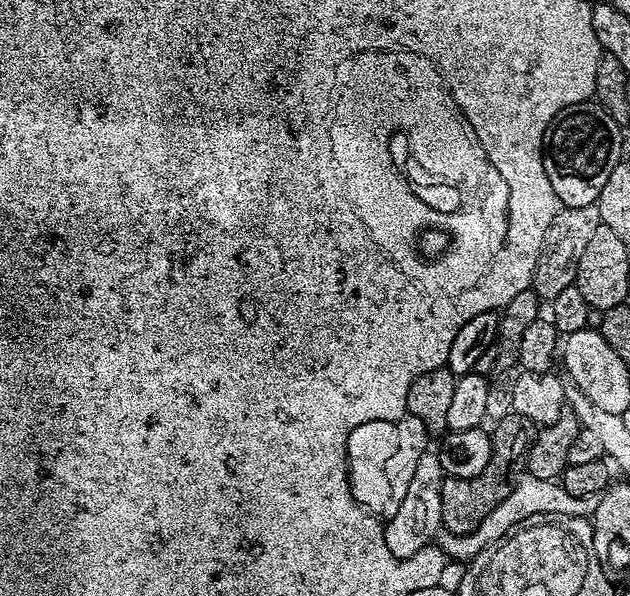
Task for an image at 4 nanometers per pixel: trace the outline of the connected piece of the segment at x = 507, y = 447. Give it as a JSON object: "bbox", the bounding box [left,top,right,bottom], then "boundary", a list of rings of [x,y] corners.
{"bbox":[441,412,537,521],"boundary":[[[511,412],[500,421],[494,422],[491,434],[491,458],[489,467],[481,471],[481,475],[473,475],[473,479],[457,479],[444,476],[441,487],[441,516],[447,521],[479,521],[484,513],[495,505],[499,498],[517,489],[517,478],[524,472],[527,453],[535,438],[537,426],[525,415]]]}

